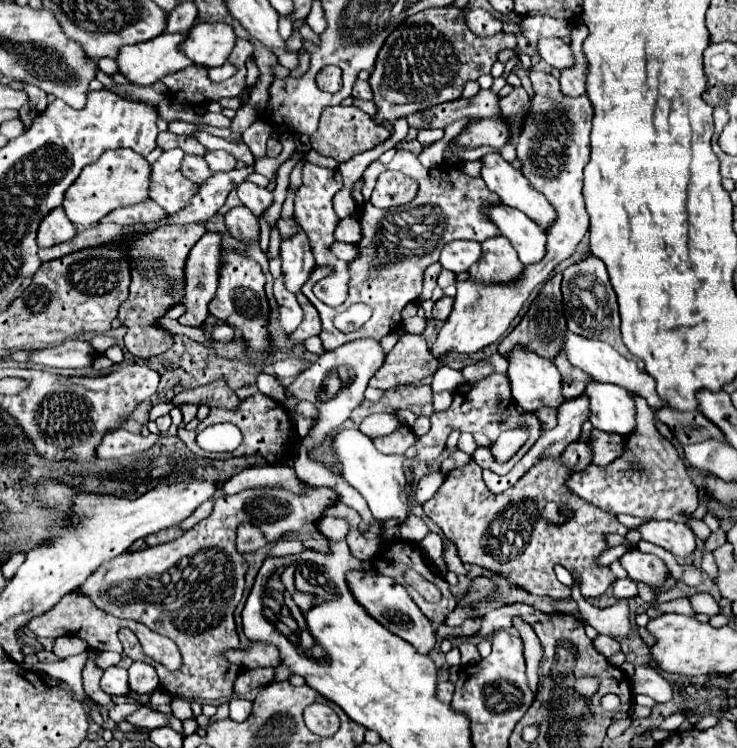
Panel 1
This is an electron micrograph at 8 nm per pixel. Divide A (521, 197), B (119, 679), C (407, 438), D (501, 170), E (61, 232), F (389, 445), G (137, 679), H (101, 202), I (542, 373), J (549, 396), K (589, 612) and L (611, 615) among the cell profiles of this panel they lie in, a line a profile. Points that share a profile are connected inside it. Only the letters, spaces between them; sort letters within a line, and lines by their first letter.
A D
B
C F
E
G
H
I J
K L

